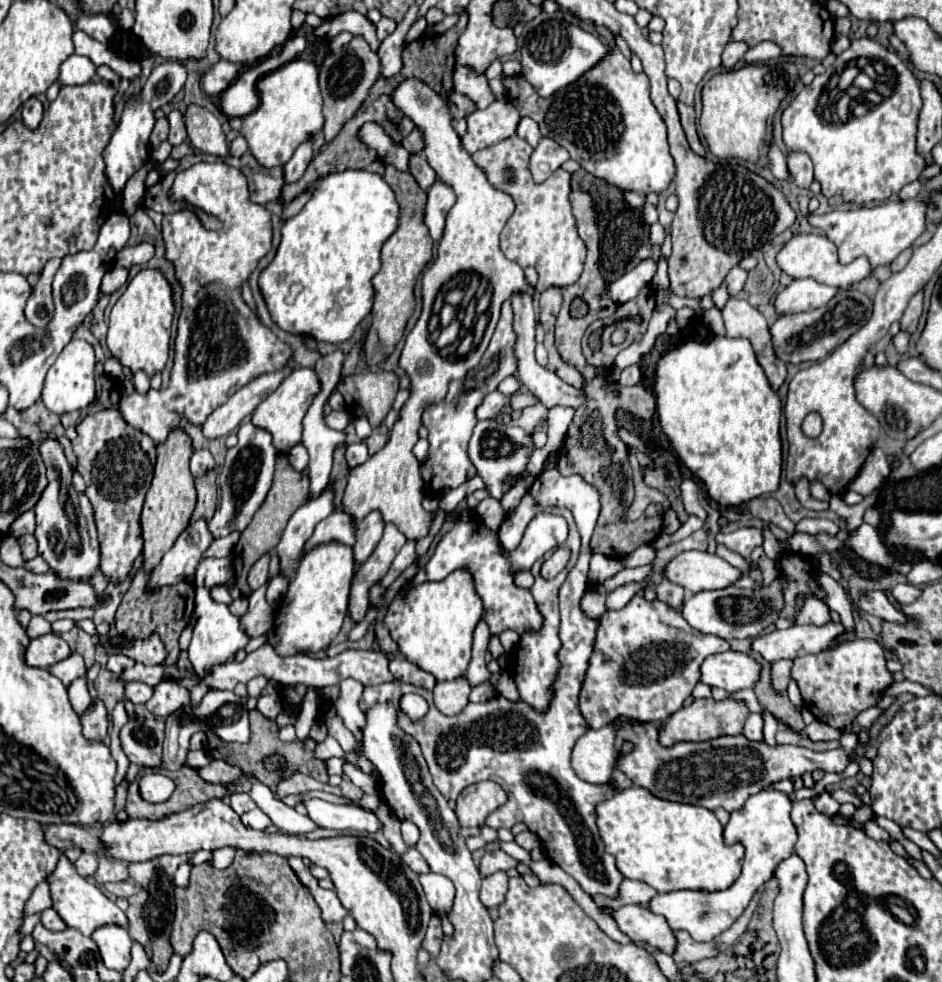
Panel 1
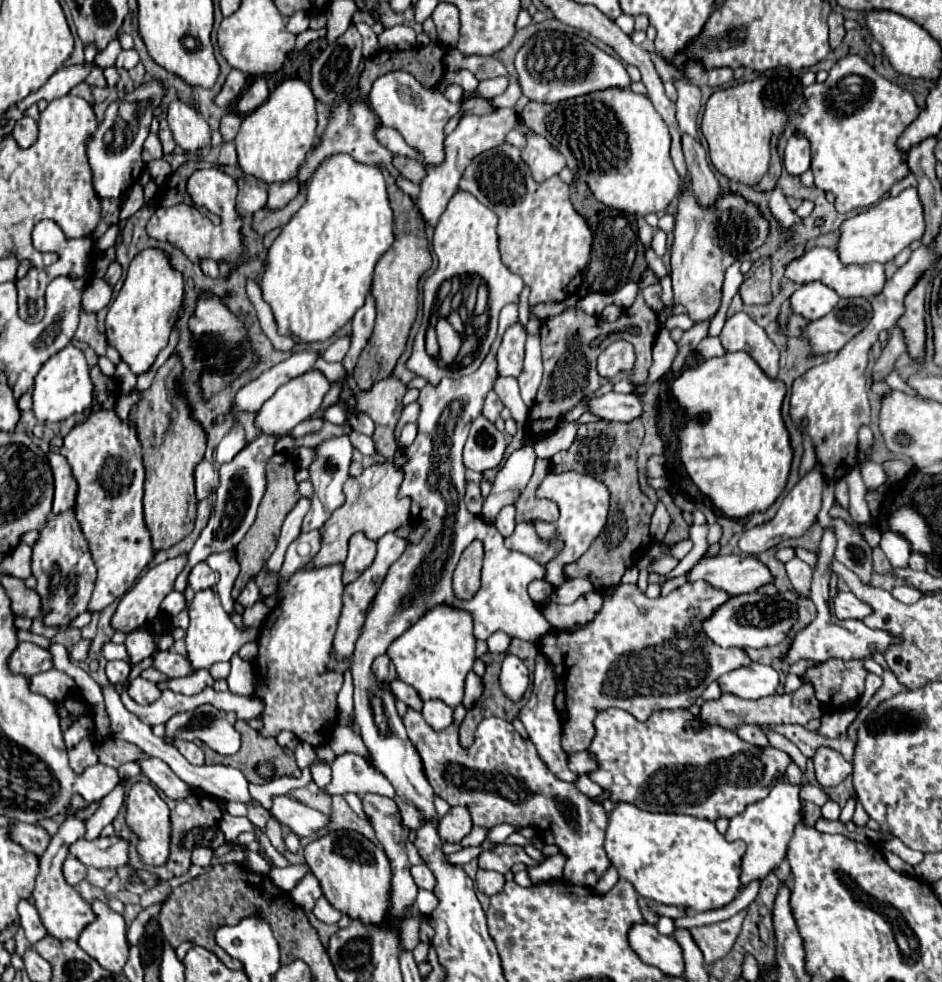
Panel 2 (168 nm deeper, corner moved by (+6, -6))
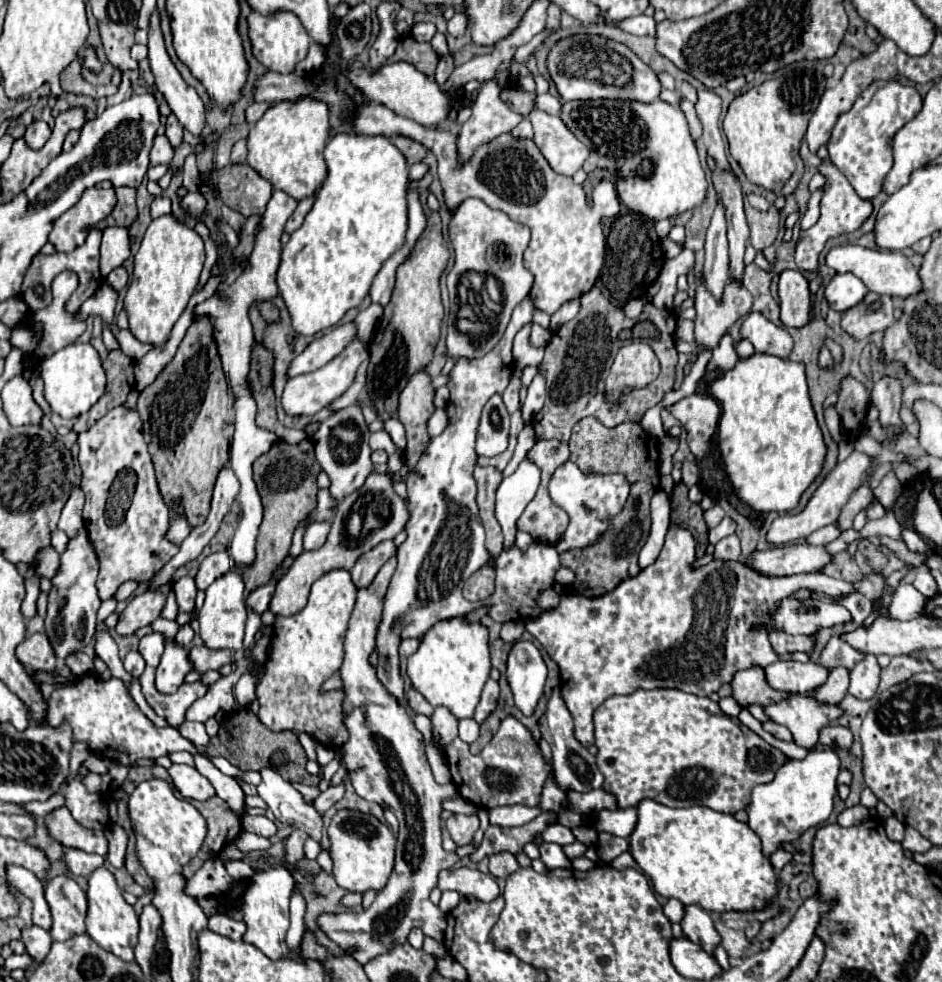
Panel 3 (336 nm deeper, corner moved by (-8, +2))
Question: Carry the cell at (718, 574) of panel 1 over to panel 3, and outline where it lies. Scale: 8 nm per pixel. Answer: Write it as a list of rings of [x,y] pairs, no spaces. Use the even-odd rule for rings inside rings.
[[[783,546],[765,552],[753,552],[745,564],[763,576],[793,576],[801,572],[817,572],[829,564],[831,556],[823,546]]]

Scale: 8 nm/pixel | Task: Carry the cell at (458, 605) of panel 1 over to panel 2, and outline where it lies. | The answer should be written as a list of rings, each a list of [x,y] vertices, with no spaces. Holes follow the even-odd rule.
[[[437,606],[429,610],[419,622],[415,622],[401,638],[397,638],[387,650],[401,682],[413,686],[419,698],[441,700],[451,708],[457,708],[463,700],[465,676],[475,662],[475,636],[473,618],[469,612],[453,610],[449,606]]]

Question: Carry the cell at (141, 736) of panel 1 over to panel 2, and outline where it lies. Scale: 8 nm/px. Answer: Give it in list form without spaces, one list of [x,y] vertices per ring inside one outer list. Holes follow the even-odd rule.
[[[149,758],[149,760],[139,760],[143,774],[159,788],[163,790],[169,798],[173,800],[181,800],[187,798],[191,794],[189,786],[185,786],[185,782],[181,782],[181,778],[177,778],[173,774],[173,770],[161,762],[159,758]]]

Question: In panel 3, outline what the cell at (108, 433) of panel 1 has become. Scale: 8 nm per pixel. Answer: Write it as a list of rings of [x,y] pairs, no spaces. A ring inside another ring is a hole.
[[[117,406],[109,410],[101,420],[79,434],[77,444],[81,488],[87,496],[83,520],[101,562],[97,578],[99,598],[109,600],[127,580],[151,580],[153,574],[177,554],[179,546],[165,538],[169,532],[169,508],[155,482],[155,470],[141,432],[137,408]]]

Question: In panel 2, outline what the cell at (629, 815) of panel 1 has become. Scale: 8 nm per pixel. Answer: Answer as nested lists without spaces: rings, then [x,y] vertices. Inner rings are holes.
[[[621,802],[609,814],[605,850],[619,876],[629,880],[637,894],[657,904],[707,912],[723,908],[741,890],[741,858],[745,842],[727,842],[709,820],[685,814],[653,814]]]

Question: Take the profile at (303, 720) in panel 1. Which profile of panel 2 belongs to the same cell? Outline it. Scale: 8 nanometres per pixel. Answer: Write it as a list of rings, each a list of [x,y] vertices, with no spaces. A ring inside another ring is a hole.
[[[299,742],[295,748],[295,758],[297,758],[297,766],[301,770],[305,770],[307,766],[311,766],[315,762],[315,748],[305,742]]]

